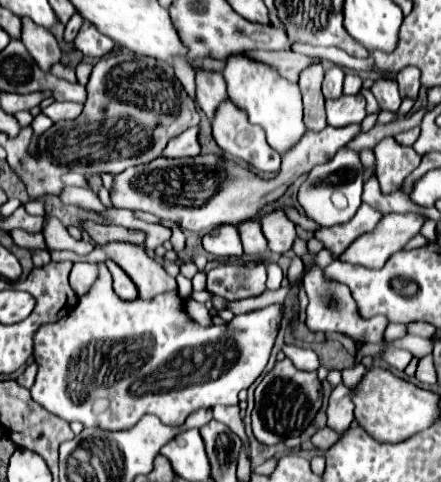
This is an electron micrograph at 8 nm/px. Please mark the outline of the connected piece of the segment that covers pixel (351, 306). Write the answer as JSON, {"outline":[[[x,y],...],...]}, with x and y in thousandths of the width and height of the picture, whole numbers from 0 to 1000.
{"outline":[[[671,496],[671,508],[667,508],[667,525],[689,541],[689,550],[698,554],[689,579],[685,579],[685,591],[689,591],[689,604],[698,612],[698,637],[694,637],[694,674],[703,687],[730,687],[730,691],[748,691],[748,687],[762,687],[762,691],[780,691],[789,695],[798,707],[807,712],[857,712],[866,716],[866,745],[875,753],[884,753],[889,761],[898,761],[902,770],[916,770],[921,757],[939,745],[939,737],[921,724],[898,724],[889,720],[875,703],[871,703],[871,683],[880,678],[880,662],[875,658],[844,658],[844,662],[825,662],[812,645],[812,633],[789,600],[789,591],[780,587],[766,587],[757,579],[744,579],[735,571],[735,562],[712,546],[712,529],[703,529],[698,512],[694,512],[694,500],[685,496]]]}

